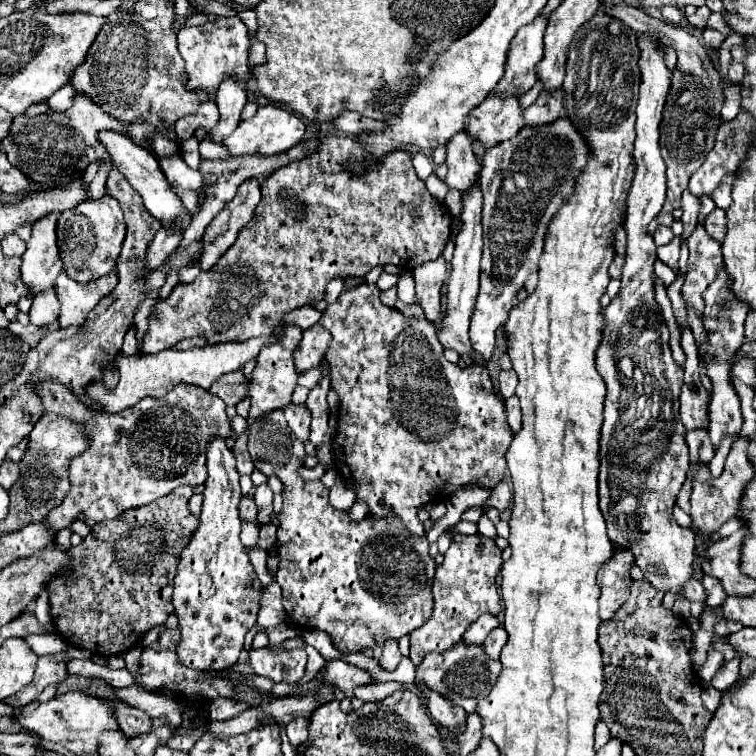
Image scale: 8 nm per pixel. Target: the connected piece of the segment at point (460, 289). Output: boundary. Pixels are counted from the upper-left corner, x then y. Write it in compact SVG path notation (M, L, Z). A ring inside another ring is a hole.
M476 182L470 188L470 194L462 194L464 210L462 210L462 230L456 234L456 248L452 256L452 272L450 282L446 290L446 312L442 318L442 324L438 328L438 340L444 348L452 348L458 354L470 354L470 338L468 338L468 326L470 316L474 312L474 300L478 296L478 276L480 276L480 256L482 256L482 224L480 224L480 212L482 212L482 192L480 184Z

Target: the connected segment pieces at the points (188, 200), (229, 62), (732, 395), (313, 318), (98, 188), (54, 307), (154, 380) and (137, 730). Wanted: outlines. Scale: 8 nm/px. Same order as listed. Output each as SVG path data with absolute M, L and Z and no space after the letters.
M172 186L174 192L178 192L178 196L182 196L182 204L186 204L186 208L190 208L190 214L198 214L200 212L200 204L198 204L198 192L194 190L182 190L178 186Z
M216 16L214 22L202 26L184 26L178 32L178 50L186 60L188 88L202 88L206 92L218 90L224 76L234 76L238 80L248 80L248 30L238 16Z
M718 268L716 280L706 288L702 294L704 298L704 332L706 332L706 342L698 346L698 356L706 366L706 374L712 382L712 402L710 402L710 438L714 448L732 434L740 434L742 430L742 412L740 412L740 398L732 386L732 356L736 350L744 344L744 320L750 308L742 304L742 300L734 300L732 288L730 288L730 276L726 276L726 268Z
M306 306L306 308L298 308L298 310L288 312L288 314L284 316L284 322L298 324L298 326L302 326L302 328L306 330L306 328L310 328L312 324L316 324L316 322L320 320L320 316L322 316L322 314L320 314L316 308Z
M101 161L98 171L89 186L89 194L87 199L100 199L106 194L105 186L108 174L111 170L111 163Z
M48 288L32 298L29 317L32 324L36 326L47 326L58 319L60 303L54 288Z
M272 334L272 336L254 338L254 340L248 340L248 342L224 342L224 344L214 344L214 346L192 348L192 350L186 350L186 352L178 352L174 348L168 348L168 350L162 350L162 352L156 352L156 354L144 354L144 356L136 354L136 356L130 356L130 358L120 354L116 358L116 372L120 374L118 386L114 390L106 390L104 384L88 384L86 394L92 400L100 402L106 408L106 412L122 412L124 408L134 406L138 400L142 400L146 396L152 396L152 398L164 396L166 392L170 392L180 382L194 384L194 386L208 390L210 384L220 374L238 370L244 362L254 360L258 356L258 350L264 344L272 344L276 340L278 340L278 336Z
M110 700L110 704L114 704L114 712L118 712L120 730L128 738L150 732L150 716L146 716L146 712L142 712L138 708L130 708L128 704L124 704L120 700Z

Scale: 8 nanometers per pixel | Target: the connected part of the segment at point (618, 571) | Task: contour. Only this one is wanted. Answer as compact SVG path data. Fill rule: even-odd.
M616 550L614 556L600 568L597 582L602 590L599 598L599 616L601 620L611 620L616 610L628 600L628 588L632 578L630 568L634 564L634 556L628 550Z

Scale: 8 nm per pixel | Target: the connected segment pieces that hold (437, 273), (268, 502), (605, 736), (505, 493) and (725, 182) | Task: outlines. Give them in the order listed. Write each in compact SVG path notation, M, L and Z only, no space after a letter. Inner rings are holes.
M442 256L438 260L414 268L416 304L424 310L424 316L430 322L440 322L442 318L440 292L442 292L444 278L446 278L446 262Z
M262 484L256 488L254 498L256 498L256 506L258 506L258 522L260 524L272 522L272 518L270 518L272 516L272 496L274 494L268 484Z
M599 720L596 725L594 738L595 738L594 749L596 751L600 749L602 746L604 746L604 744L606 744L606 742L608 742L610 738L609 729L602 720Z
M500 482L498 486L492 488L490 498L482 504L482 510L486 512L488 508L496 508L498 512L504 512L510 506L510 498L512 498L512 490L506 482Z
M726 174L726 176L722 178L722 184L714 190L712 200L714 200L716 208L726 210L726 208L732 204L732 198L730 198L730 192L732 192L732 182L734 182L734 174Z

